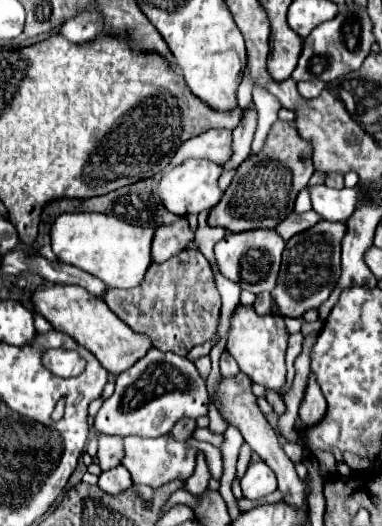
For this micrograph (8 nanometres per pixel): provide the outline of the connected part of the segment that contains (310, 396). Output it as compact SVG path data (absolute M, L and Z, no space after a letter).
M310 377L308 381L308 389L304 395L304 401L300 405L300 419L304 423L304 427L314 427L318 425L324 417L326 417L326 399L318 389L318 383L314 381L314 377Z

